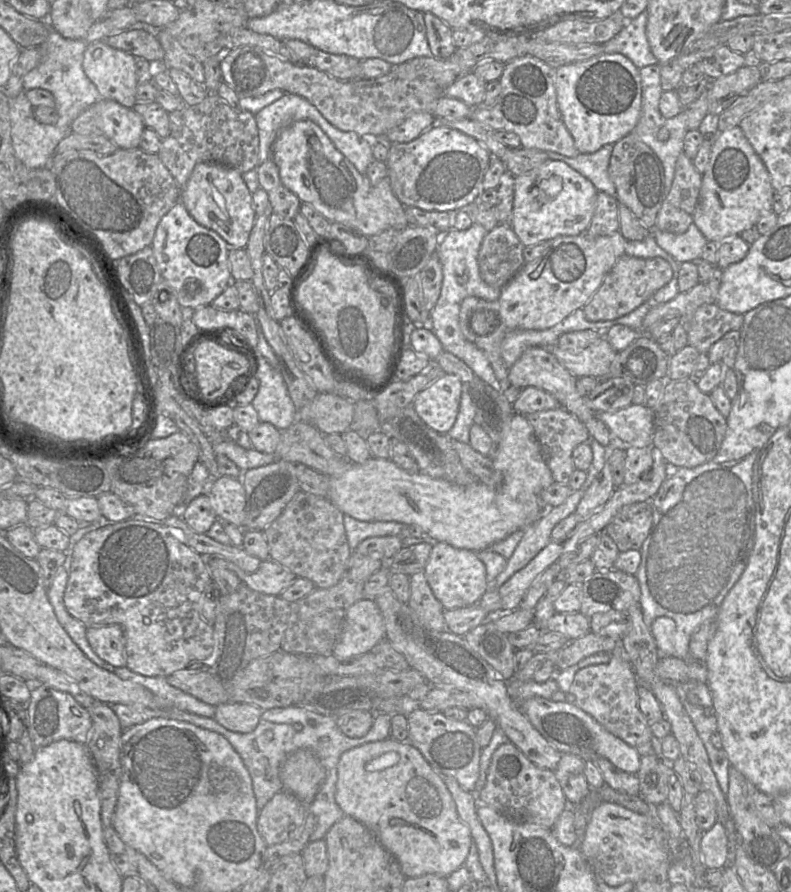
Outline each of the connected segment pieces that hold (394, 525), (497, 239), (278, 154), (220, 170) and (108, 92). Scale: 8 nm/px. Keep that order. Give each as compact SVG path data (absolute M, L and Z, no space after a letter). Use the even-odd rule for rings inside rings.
M344 515L344 527L347 541L354 550L363 540L373 537L400 536L401 528L419 527L399 522L368 522Z
M504 223L488 231L478 252L482 279L495 288L503 288L526 263L524 247L512 228Z
M295 121L283 128L271 145L270 157L278 167L282 186L293 192L302 203L311 205L330 222L351 226L367 237L409 225L405 216L405 206L393 193L389 176L372 183L345 158L318 126L308 121Z
M199 163L181 189L180 202L198 224L216 232L230 248L245 249L257 215L242 173L220 163Z
M105 42L88 44L83 59L83 70L89 80L96 86L100 98L113 100L127 108L137 103L136 90L139 85L137 61L133 55L113 48Z

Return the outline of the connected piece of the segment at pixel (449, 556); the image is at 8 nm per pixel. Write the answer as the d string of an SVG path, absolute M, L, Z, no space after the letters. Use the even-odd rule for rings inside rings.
M445 542L433 544L422 572L433 594L446 610L474 606L488 589L486 567L478 558L477 552L456 548Z

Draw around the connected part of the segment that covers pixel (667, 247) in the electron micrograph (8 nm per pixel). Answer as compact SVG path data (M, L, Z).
M695 224L683 234L672 234L656 228L650 231L657 244L681 263L701 259L703 248L708 242Z

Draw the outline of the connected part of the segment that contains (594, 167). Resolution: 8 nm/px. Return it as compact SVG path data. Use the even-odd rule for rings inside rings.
M605 145L593 153L579 154L577 157L568 157L552 151L546 151L546 153L549 156L548 159L565 162L589 179L598 192L605 192L614 196L615 186L608 174L612 149L613 145Z

